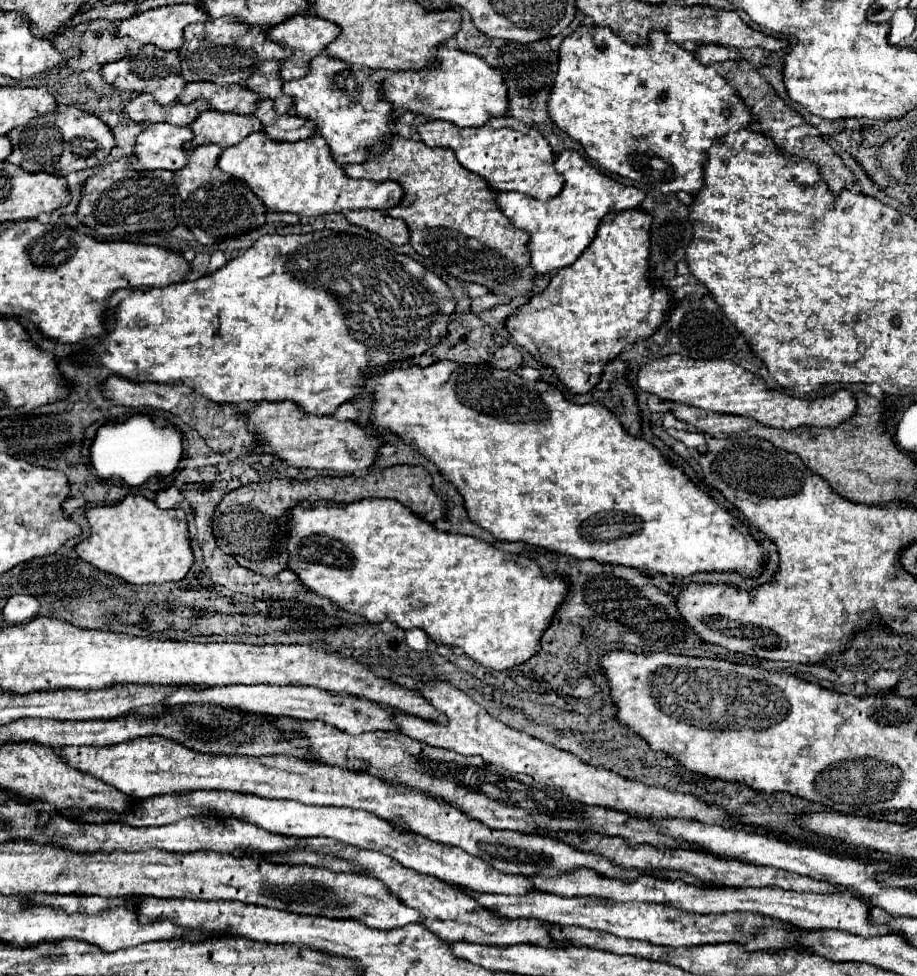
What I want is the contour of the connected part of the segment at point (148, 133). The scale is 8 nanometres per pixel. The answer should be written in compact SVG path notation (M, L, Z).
M147 124L137 136L135 170L179 170L185 166L183 142L191 140L193 132L185 126Z

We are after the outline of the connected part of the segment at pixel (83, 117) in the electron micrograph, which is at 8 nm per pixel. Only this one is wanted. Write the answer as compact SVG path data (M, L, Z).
M67 106L63 112L49 112L47 116L39 116L33 126L13 128L7 138L13 146L7 162L21 166L27 172L43 170L57 176L67 176L69 172L97 166L115 146L113 134L107 124L103 124L93 114L79 110L77 106Z

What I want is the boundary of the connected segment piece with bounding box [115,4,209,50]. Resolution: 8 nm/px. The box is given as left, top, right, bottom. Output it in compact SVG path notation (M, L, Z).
M195 4L161 6L121 20L115 36L129 36L141 44L155 44L163 50L177 50L183 44L183 28L191 22L205 22L209 16Z

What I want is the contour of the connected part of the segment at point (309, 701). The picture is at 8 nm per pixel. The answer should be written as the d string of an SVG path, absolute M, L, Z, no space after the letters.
M177 686L165 698L165 706L221 706L221 708L235 708L241 712L259 712L271 716L291 716L291 718L305 718L305 720L323 720L343 732L361 734L369 730L397 730L391 720L391 708L381 706L363 698L347 696L347 694L331 694L311 686L211 686L211 688L197 688L197 686Z

